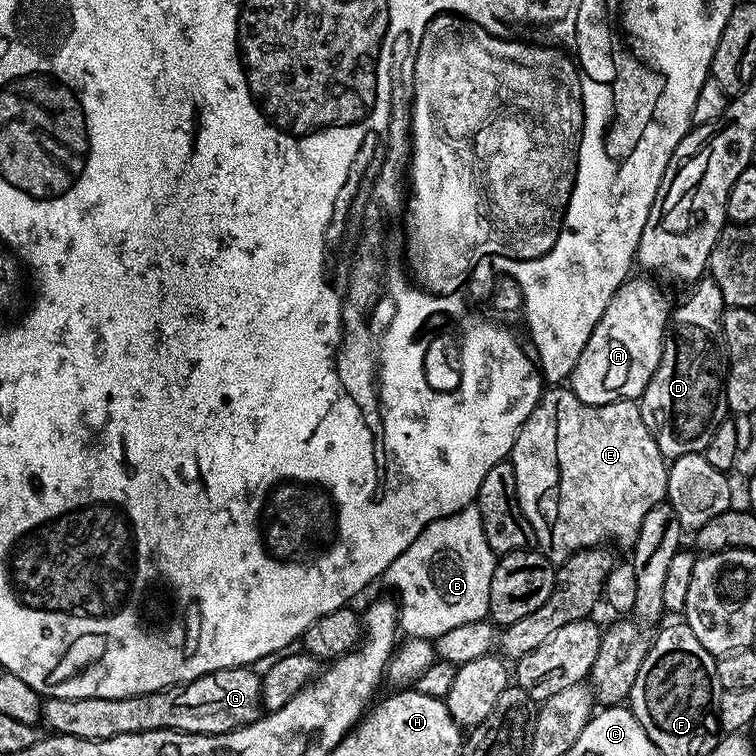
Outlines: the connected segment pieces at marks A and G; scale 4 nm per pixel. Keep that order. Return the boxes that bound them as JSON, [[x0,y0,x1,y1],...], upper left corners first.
[[570,278,670,404],[43,666,262,740]]

